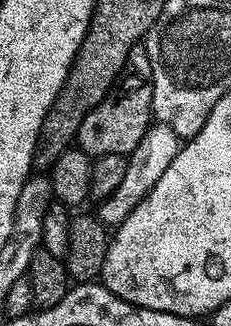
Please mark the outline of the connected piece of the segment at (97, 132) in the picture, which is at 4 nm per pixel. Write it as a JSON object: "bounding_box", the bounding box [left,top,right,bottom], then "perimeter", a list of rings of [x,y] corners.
{"bounding_box":[77,43,153,157],"perimeter":[[[143,43],[133,45],[133,49],[129,49],[125,71],[126,74],[116,82],[110,93],[101,101],[101,105],[94,107],[85,117],[85,121],[81,121],[77,147],[86,155],[98,157],[117,153],[129,156],[133,149],[137,149],[137,145],[141,145],[141,137],[145,137],[147,128],[152,126],[153,81],[149,53]]]}

